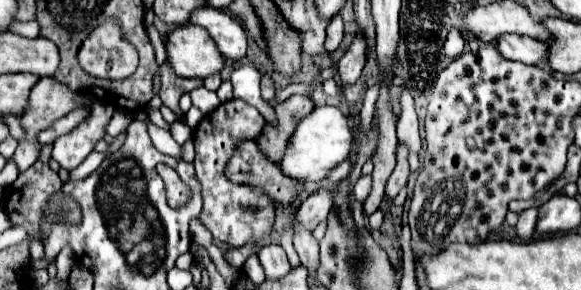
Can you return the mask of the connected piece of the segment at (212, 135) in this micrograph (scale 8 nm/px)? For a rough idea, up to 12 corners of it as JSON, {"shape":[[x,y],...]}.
{"shape":[[242,100],[220,104],[194,130],[204,190],[198,220],[214,240],[266,242],[276,202],[224,174],[240,140],[266,120]]}

